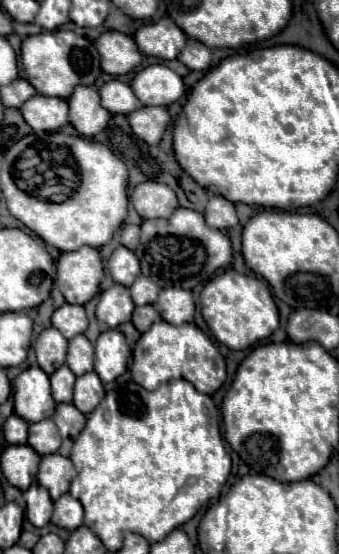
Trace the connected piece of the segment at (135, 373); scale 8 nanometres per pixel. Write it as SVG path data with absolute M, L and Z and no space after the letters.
M158 321L138 339L130 373L132 379L148 391L154 391L158 385L166 383L172 377L182 377L188 379L200 393L214 395L226 379L226 365L210 337L206 337L194 323L172 325L166 321Z

